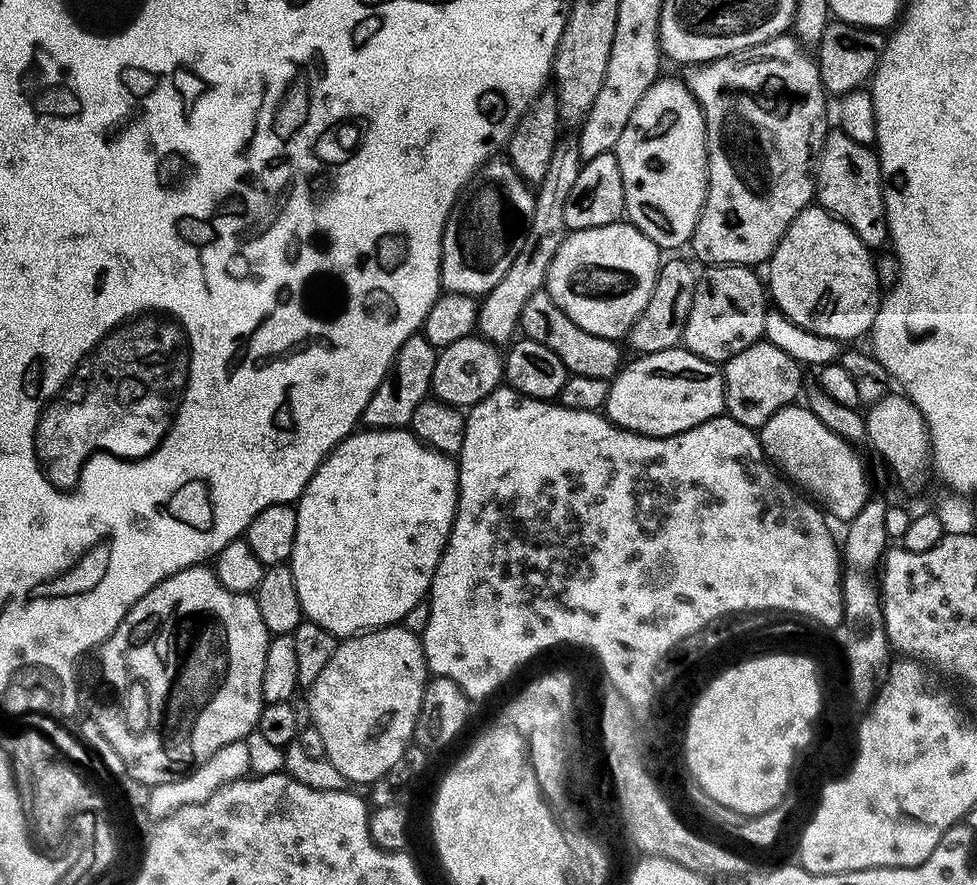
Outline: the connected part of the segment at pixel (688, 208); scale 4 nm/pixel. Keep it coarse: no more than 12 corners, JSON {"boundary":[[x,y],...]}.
{"boundary":[[656,79],[614,149],[627,219],[661,250],[708,196],[704,111]]}

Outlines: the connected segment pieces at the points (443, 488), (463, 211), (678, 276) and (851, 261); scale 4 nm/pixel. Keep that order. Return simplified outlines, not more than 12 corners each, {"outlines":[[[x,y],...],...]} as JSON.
{"outlines":[[[408,428],[308,479],[290,567],[337,638],[427,597],[460,493]],[[507,158],[464,187],[441,289],[483,298],[526,242],[535,191]],[[665,259],[626,343],[640,354],[677,347],[697,269]],[[824,208],[772,252],[771,303],[841,342],[871,333],[873,253]]]}

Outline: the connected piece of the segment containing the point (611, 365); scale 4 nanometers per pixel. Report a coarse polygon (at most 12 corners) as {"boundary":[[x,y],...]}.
{"boundary":[[535,292],[519,331],[542,342],[574,376],[608,380],[622,367],[620,344],[582,330]]}

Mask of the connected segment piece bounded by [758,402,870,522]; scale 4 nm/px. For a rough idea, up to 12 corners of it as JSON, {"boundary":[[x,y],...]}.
{"boundary":[[808,407],[758,429],[769,461],[841,522],[868,501],[859,451]]}

